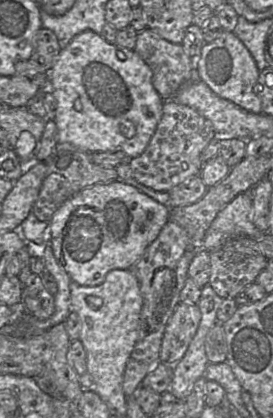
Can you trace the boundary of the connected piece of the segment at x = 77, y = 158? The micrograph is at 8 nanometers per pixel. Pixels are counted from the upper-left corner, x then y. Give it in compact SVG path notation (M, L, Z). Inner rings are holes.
M57 143L54 151L44 161L47 170L32 212L40 221L50 222L56 210L70 197L84 188L118 179L116 168L105 168L92 162L91 153L84 152L71 143Z

